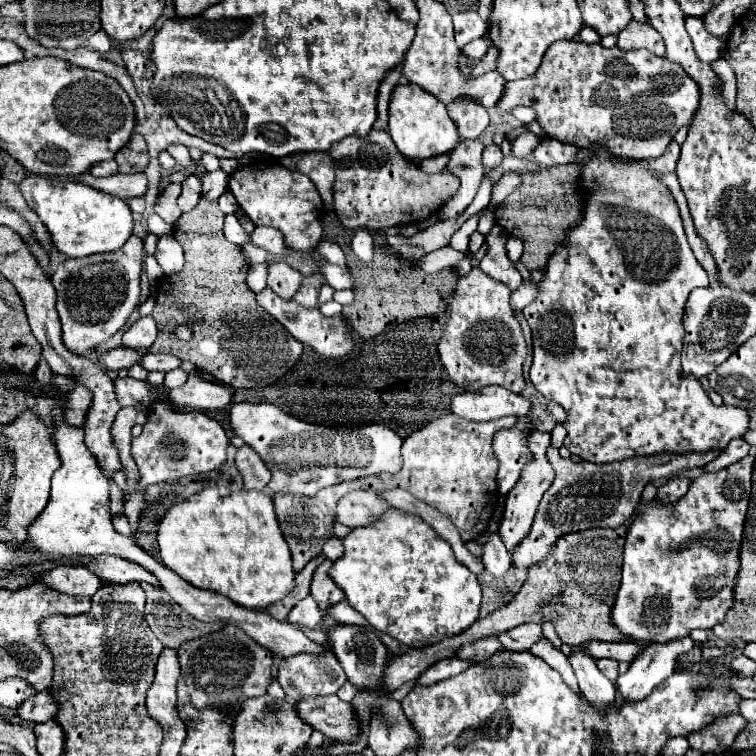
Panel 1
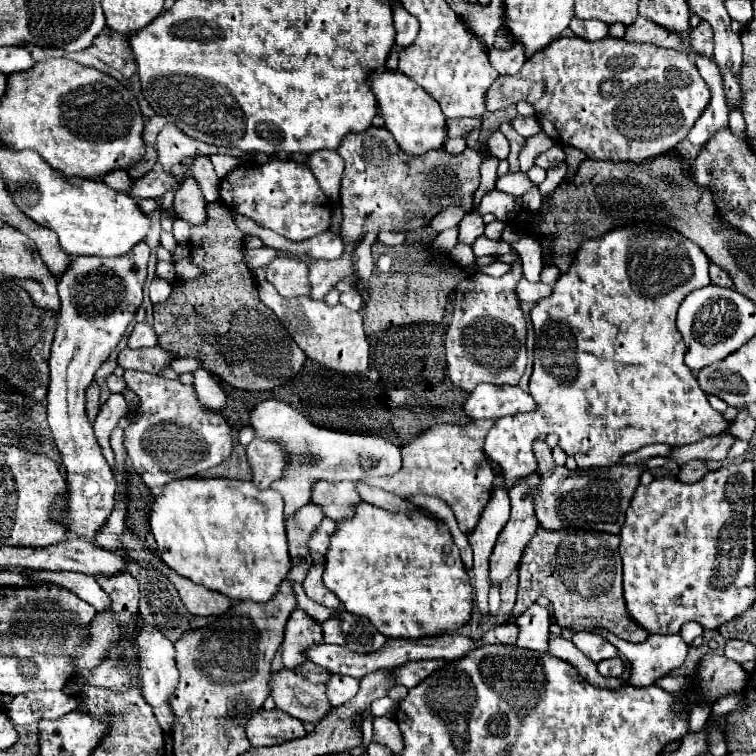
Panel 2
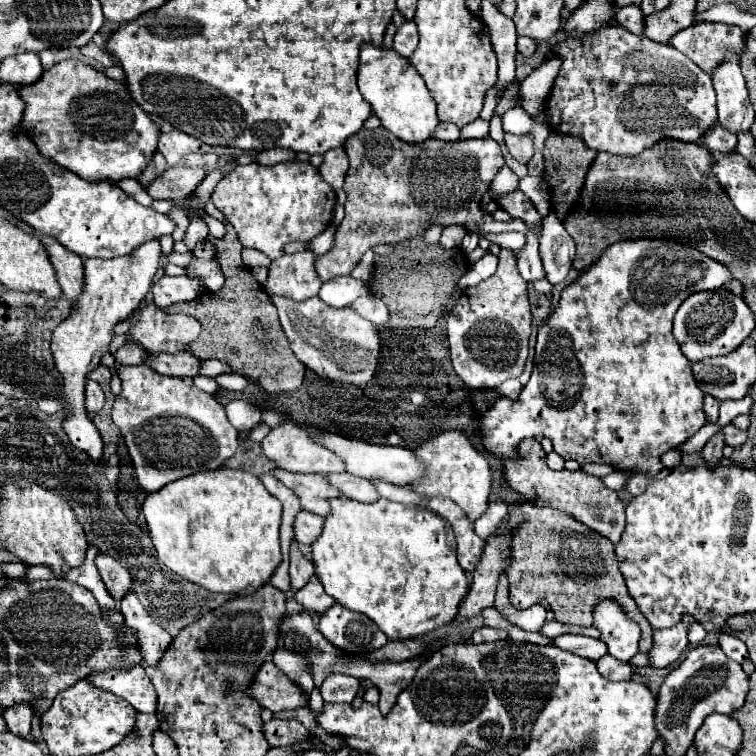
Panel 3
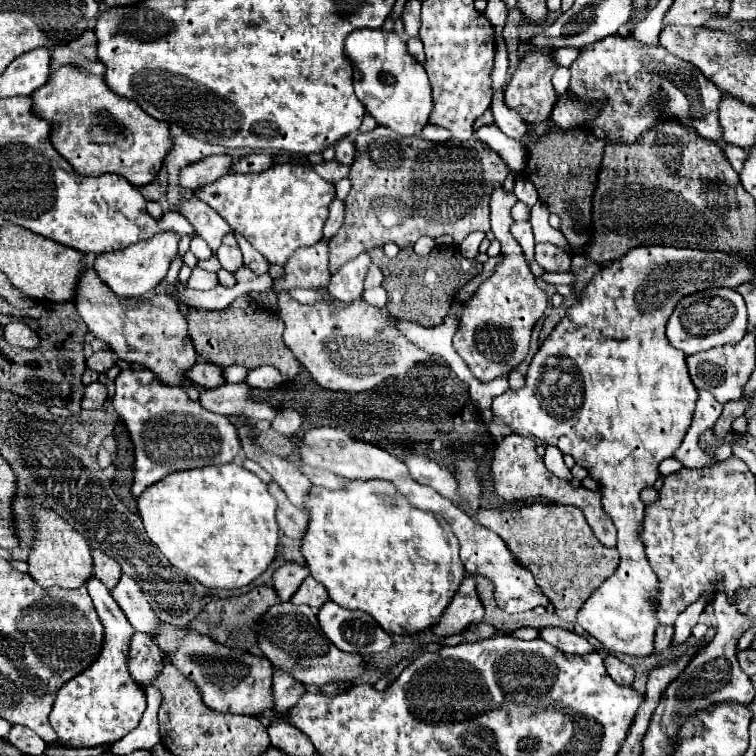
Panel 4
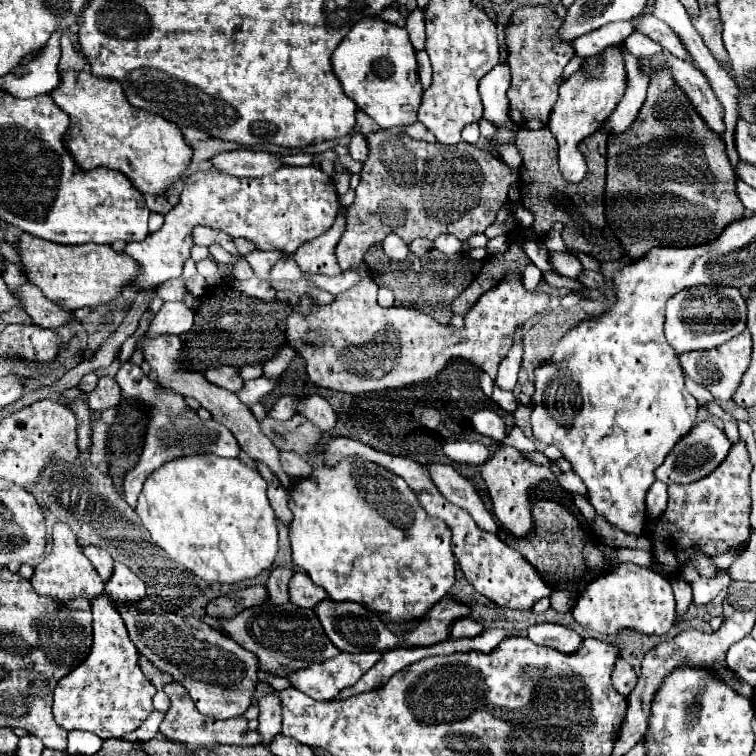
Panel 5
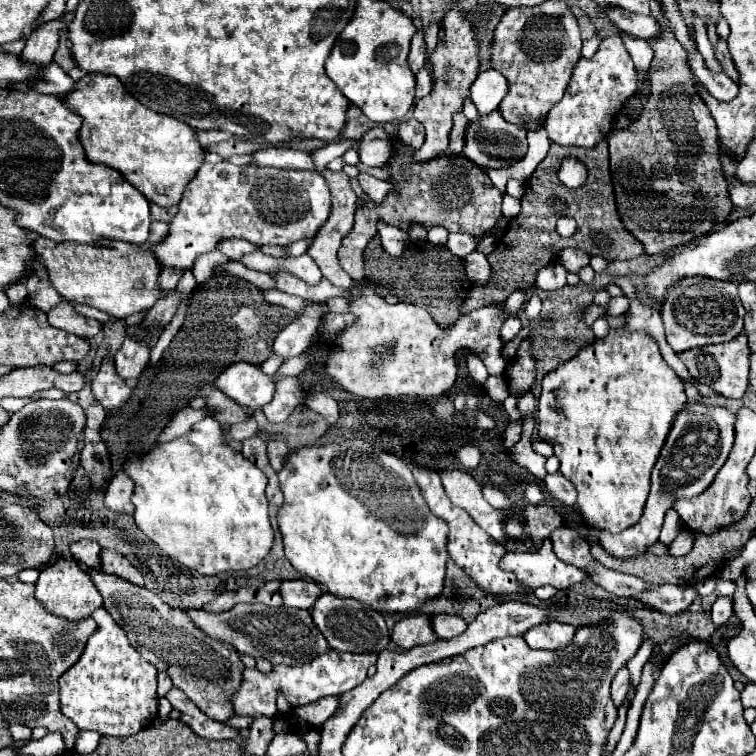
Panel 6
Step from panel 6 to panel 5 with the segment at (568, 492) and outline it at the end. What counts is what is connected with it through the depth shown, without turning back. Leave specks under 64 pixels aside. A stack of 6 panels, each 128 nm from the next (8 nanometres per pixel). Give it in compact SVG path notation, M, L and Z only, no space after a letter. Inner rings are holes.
M564 472L560 478L560 486L566 488L568 492L580 492L586 496L586 484L580 480L580 476L576 476L574 472Z

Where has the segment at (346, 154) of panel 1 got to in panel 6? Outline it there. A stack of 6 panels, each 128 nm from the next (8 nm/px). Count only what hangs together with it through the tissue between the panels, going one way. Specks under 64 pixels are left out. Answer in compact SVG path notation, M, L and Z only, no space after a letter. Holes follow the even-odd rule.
M394 140L394 160L388 164L390 182L396 186L398 196L386 194L382 204L366 198L364 204L358 202L354 228L342 240L338 250L340 266L352 276L352 280L364 278L364 248L378 234L376 224L382 220L386 224L398 226L408 232L408 224L422 224L426 230L442 226L448 232L466 232L474 236L484 236L490 232L502 216L502 192L494 188L488 174L472 164L464 154L454 154L450 150L442 152L430 162L414 162L412 148L402 140Z

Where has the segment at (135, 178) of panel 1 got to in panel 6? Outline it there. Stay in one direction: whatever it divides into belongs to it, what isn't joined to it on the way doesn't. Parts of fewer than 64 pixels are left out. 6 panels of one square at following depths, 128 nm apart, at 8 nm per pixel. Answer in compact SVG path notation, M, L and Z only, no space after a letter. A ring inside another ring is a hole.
M262 148L252 156L252 164L256 166L274 166L286 170L314 170L312 156L308 152L290 150L290 148Z

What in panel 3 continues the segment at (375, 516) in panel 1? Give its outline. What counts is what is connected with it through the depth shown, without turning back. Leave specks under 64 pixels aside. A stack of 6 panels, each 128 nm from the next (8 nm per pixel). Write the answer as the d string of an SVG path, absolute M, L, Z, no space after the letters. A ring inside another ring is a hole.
M286 474L286 486L298 492L304 510L318 516L328 516L328 500L340 496L340 490L332 488L332 484L328 484L328 478L320 474Z

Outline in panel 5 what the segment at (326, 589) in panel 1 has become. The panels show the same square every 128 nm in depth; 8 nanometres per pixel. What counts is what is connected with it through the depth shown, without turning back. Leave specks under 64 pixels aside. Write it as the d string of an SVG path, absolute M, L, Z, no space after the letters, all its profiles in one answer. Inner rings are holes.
M304 572L294 574L294 578L290 582L290 602L292 604L300 604L304 608L314 608L324 598L326 598L324 588L316 588L316 584L312 584L312 580L308 580L308 576Z

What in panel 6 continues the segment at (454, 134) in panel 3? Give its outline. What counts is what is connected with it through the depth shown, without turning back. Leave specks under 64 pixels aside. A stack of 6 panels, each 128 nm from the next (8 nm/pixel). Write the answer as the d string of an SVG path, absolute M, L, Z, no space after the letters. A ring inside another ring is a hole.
M408 118L398 124L398 136L404 140L404 144L408 142L410 148L418 150L424 144L424 126L418 120Z

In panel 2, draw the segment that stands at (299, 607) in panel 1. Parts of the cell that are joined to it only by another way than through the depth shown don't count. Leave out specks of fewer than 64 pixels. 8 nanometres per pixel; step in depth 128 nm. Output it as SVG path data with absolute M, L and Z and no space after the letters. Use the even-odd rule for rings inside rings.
M296 608L286 624L284 642L282 642L282 662L286 668L296 668L306 662L308 656L304 650L312 644L322 644L322 626L310 618L304 610Z

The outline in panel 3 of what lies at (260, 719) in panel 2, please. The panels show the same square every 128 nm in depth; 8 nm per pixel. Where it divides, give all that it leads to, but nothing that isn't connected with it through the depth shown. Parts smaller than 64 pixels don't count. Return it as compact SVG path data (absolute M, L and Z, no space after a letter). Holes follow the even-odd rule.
M272 718L264 722L264 736L270 746L288 746L308 740L308 730L294 718Z

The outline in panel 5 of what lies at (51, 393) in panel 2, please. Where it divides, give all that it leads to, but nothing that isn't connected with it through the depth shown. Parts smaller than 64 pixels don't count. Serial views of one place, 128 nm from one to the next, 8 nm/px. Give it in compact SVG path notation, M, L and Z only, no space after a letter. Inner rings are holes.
M282 166L274 174L262 178L236 178L220 174L216 170L200 170L184 182L180 202L172 208L172 212L166 214L164 226L146 236L146 240L124 246L122 254L130 256L132 260L136 260L136 264L140 264L140 272L136 272L138 276L132 276L130 286L134 286L136 290L148 290L160 286L170 278L178 278L182 274L184 260L190 256L192 248L190 232L198 224L226 232L232 238L242 236L254 242L258 250L280 250L282 254L292 256L298 250L298 246L324 234L334 224L336 212L338 212L338 194L334 180L314 166Z

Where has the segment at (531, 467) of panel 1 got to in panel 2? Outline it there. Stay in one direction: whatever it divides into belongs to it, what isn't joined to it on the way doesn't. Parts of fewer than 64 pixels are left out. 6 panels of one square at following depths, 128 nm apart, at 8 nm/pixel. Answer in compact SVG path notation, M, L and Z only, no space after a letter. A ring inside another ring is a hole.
M532 472L528 474L522 482L518 482L508 494L510 494L510 504L512 504L512 512L510 512L510 518L506 522L506 526L502 528L498 540L496 540L496 546L494 546L494 552L490 556L490 580L492 582L504 582L520 564L520 558L522 558L522 552L524 548L528 546L528 542L532 540L532 536L536 534L538 530L538 520L536 520L536 514L534 514L534 500L532 500L532 492L540 486L540 474L538 472Z

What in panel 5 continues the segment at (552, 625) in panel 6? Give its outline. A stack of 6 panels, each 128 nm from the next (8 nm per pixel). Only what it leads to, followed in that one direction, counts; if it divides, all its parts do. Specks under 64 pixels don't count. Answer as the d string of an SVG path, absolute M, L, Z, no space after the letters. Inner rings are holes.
M536 624L536 626L530 626L528 628L528 638L534 644L550 646L550 648L556 648L558 652L564 652L564 654L576 652L580 648L580 644L582 644L582 638L572 628L558 626L558 624Z

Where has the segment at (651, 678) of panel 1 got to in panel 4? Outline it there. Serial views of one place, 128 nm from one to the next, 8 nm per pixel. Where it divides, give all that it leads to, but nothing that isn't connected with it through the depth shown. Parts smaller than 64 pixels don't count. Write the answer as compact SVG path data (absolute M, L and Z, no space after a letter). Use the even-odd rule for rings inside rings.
M700 600L700 602L688 606L688 608L676 618L676 622L674 622L674 636L672 636L672 646L680 646L680 644L684 644L684 642L690 638L692 628L698 624L700 614L704 612L704 604L706 604L706 602ZM520 628L520 630L514 630L514 632L504 632L504 634L510 634L514 638L520 638L520 640L536 640L540 638L540 630L538 628Z

